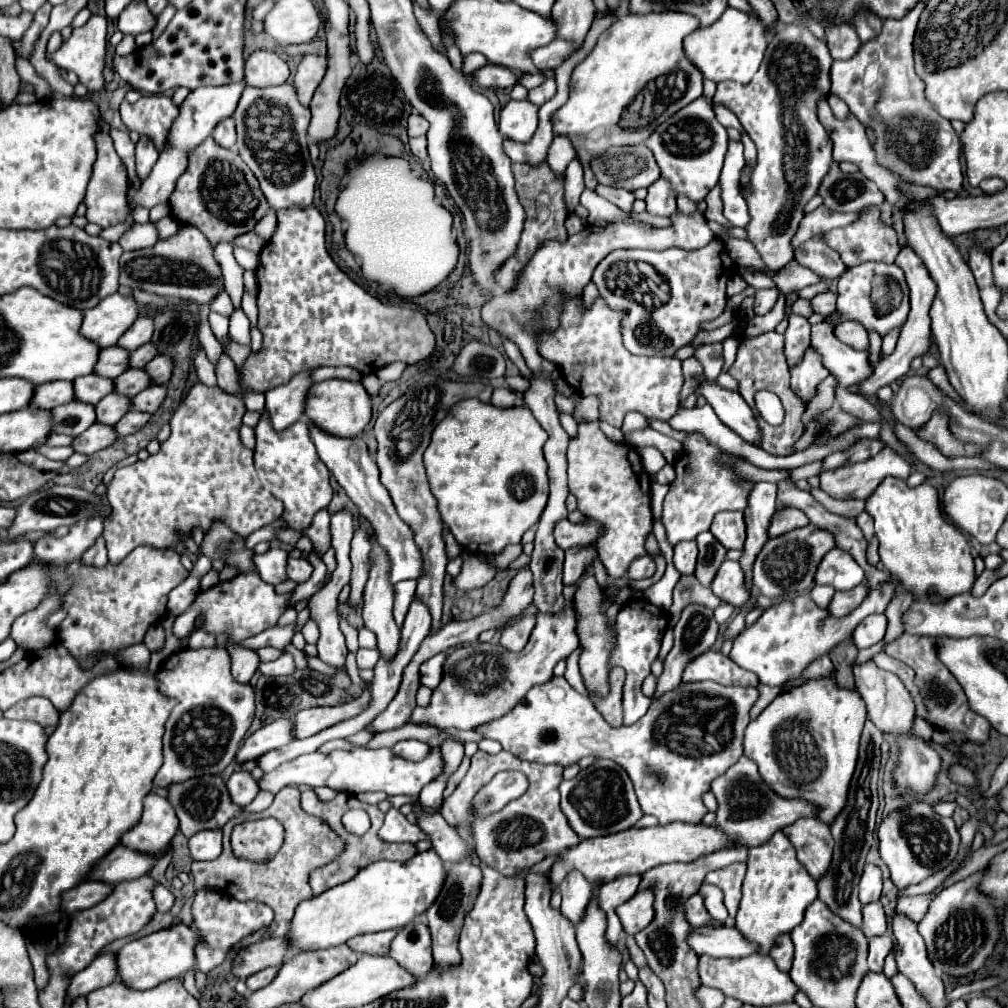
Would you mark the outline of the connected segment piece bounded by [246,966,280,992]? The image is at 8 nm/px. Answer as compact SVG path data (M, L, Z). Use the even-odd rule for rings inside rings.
M270 966L270 968L264 968L264 970L260 970L260 972L256 972L256 974L252 974L248 980L246 980L246 986L254 992L254 990L260 990L260 988L264 988L264 986L268 986L274 978L276 978L276 974L278 974L278 966Z

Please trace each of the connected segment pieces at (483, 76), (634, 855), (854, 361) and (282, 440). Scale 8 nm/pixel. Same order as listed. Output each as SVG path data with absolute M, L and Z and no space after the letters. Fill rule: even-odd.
M486 64L478 72L474 72L474 82L478 82L482 88L512 88L512 86L520 84L520 76L524 76L524 74L518 74L512 68L498 66L498 64Z
M674 822L674 826L654 826L654 828L630 828L618 834L608 834L600 838L588 838L582 840L580 844L568 848L562 852L556 862L552 864L548 872L548 884L552 890L556 890L566 874L578 870L584 874L584 878L590 884L600 884L600 882L610 882L618 876L626 874L638 874L642 876L644 872L668 864L668 862L692 862L694 858L702 854L710 854L716 850L728 848L728 840L720 830L704 824L682 824Z
M820 322L812 326L812 346L822 354L824 366L844 388L860 386L874 372L868 354L840 342L832 332L830 322Z
M262 414L256 426L256 450L254 450L258 478L262 480L262 486L266 490L270 490L276 498L284 502L282 516L288 522L288 526L294 530L304 530L310 524L312 516L330 504L332 498L330 472L316 454L306 420L298 420L282 432L270 432L270 428L272 426L266 414Z

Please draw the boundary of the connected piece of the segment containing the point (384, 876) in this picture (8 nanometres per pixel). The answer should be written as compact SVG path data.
M434 850L416 854L412 860L408 862L374 862L366 868L362 868L354 878L350 878L344 884L338 884L326 892L322 892L320 896L314 896L310 900L304 900L298 904L294 918L288 924L288 942L290 948L294 950L320 950L326 946L338 946L344 944L346 940L358 936L358 934L368 934L368 932L380 932L386 928L402 928L410 922L414 922L414 918L422 916L424 910L428 910L430 902L434 902L434 898L438 896L438 890L442 888L444 882L444 868L442 862L438 858L438 854L434 854Z

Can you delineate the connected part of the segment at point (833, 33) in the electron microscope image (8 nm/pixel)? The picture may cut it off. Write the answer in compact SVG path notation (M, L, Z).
M838 24L826 28L826 42L834 60L850 60L862 46L856 30L850 24Z

